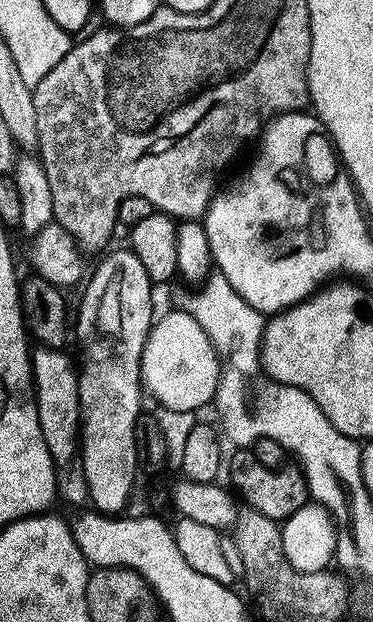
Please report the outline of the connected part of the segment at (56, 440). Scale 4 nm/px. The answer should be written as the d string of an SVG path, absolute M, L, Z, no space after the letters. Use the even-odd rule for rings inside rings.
M37 346L31 352L38 425L42 425L42 437L46 441L46 449L50 449L50 457L59 459L60 463L67 462L72 447L78 443L82 435L78 371L74 363L71 363L64 354L63 350L55 351L41 346Z

